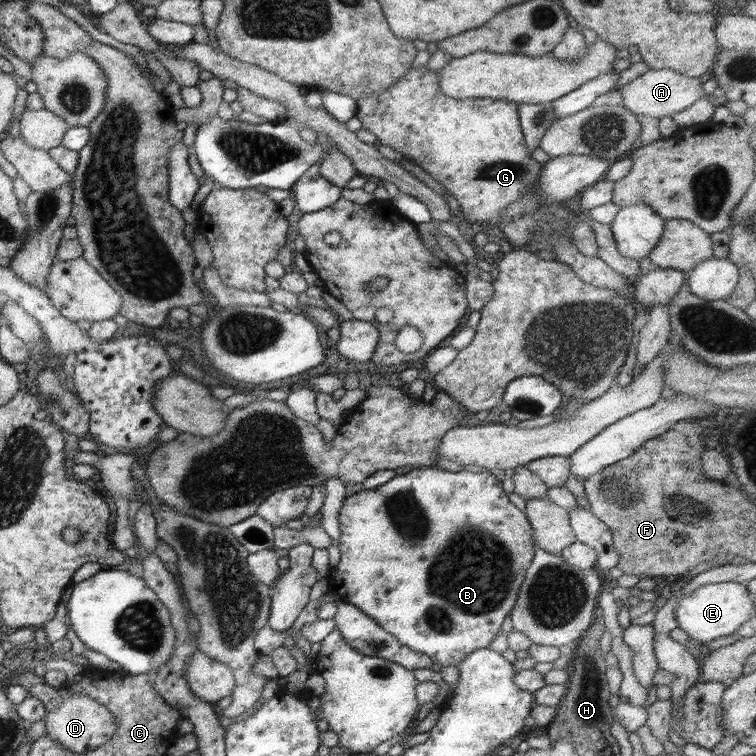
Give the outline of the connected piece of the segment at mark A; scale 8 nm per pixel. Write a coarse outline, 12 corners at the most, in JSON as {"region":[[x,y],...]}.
{"region":[[648,69],[623,85],[633,115],[671,117],[705,94],[698,77]]}

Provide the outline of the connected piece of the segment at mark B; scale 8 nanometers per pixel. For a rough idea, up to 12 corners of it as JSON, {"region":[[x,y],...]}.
{"region":[[491,473],[345,497],[334,596],[442,667],[534,554]]}

